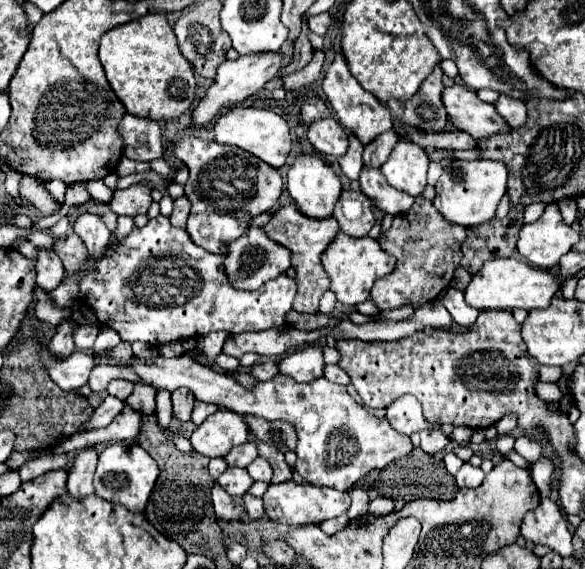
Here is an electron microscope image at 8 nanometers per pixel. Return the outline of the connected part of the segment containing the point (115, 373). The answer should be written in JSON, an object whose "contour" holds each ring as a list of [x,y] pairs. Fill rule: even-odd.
{"contour":[[[96,366],[94,370],[92,370],[92,374],[90,374],[90,390],[92,392],[102,392],[102,390],[106,390],[106,386],[108,386],[108,382],[110,380],[114,380],[114,378],[126,378],[128,382],[140,383],[142,380],[138,378],[138,374],[134,372],[134,370],[130,370],[130,368],[114,368],[114,366]]]}

